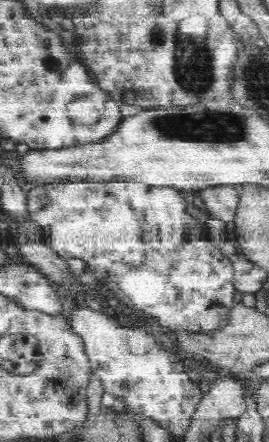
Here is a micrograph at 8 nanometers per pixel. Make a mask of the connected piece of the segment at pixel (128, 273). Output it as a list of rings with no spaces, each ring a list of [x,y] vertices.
[[[114,176],[110,179],[100,179],[99,181],[88,179],[88,177],[64,177],[49,183],[35,184],[35,187],[27,194],[26,211],[38,225],[44,227],[46,230],[46,244],[49,244],[64,260],[81,258],[86,263],[90,263],[90,266],[94,267],[94,269],[100,269],[102,273],[108,271],[114,279],[114,286],[109,281],[106,288],[109,288],[110,291],[114,287],[117,293],[126,300],[124,302],[126,307],[144,310],[147,314],[158,319],[160,325],[166,326],[170,331],[181,330],[181,332],[208,336],[208,334],[222,332],[222,330],[226,330],[231,325],[232,310],[237,304],[237,289],[234,282],[232,282],[234,279],[234,263],[221,251],[216,241],[202,237],[200,234],[202,232],[200,223],[192,214],[186,211],[186,204],[189,203],[189,200],[191,200],[190,194],[172,185],[152,186],[144,181],[132,181],[132,179]]]

